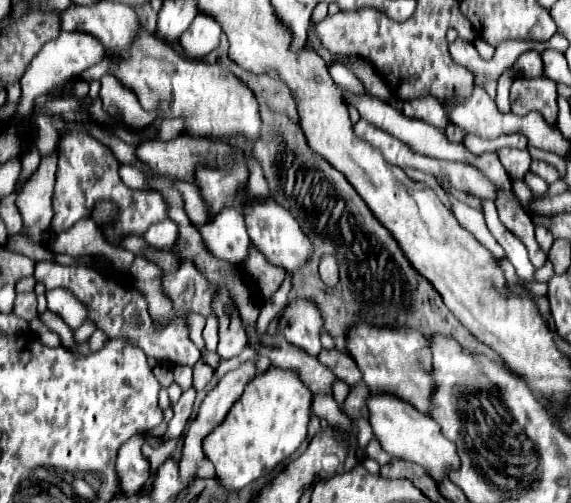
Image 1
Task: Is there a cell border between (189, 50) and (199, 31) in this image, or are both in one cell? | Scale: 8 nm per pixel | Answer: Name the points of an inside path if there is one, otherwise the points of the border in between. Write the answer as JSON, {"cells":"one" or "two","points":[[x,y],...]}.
{"cells":"one","points":[[196,40]]}

